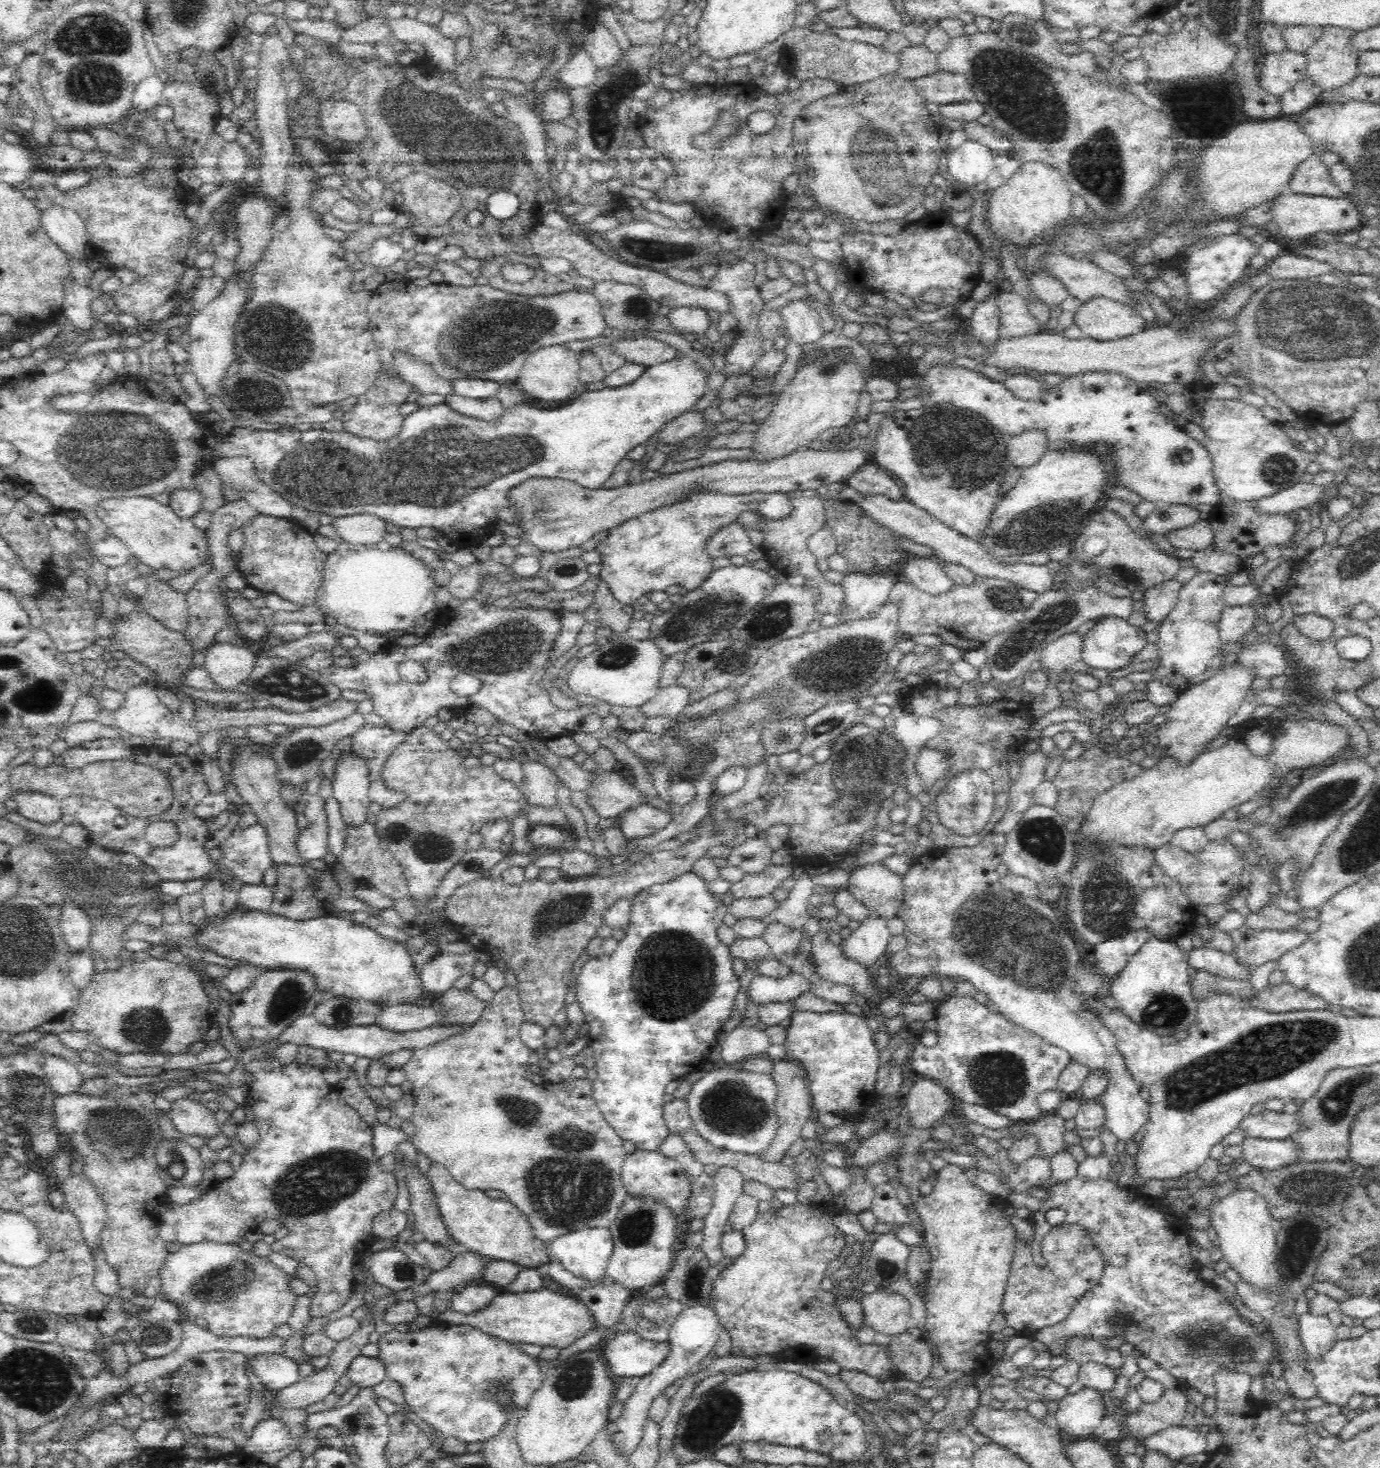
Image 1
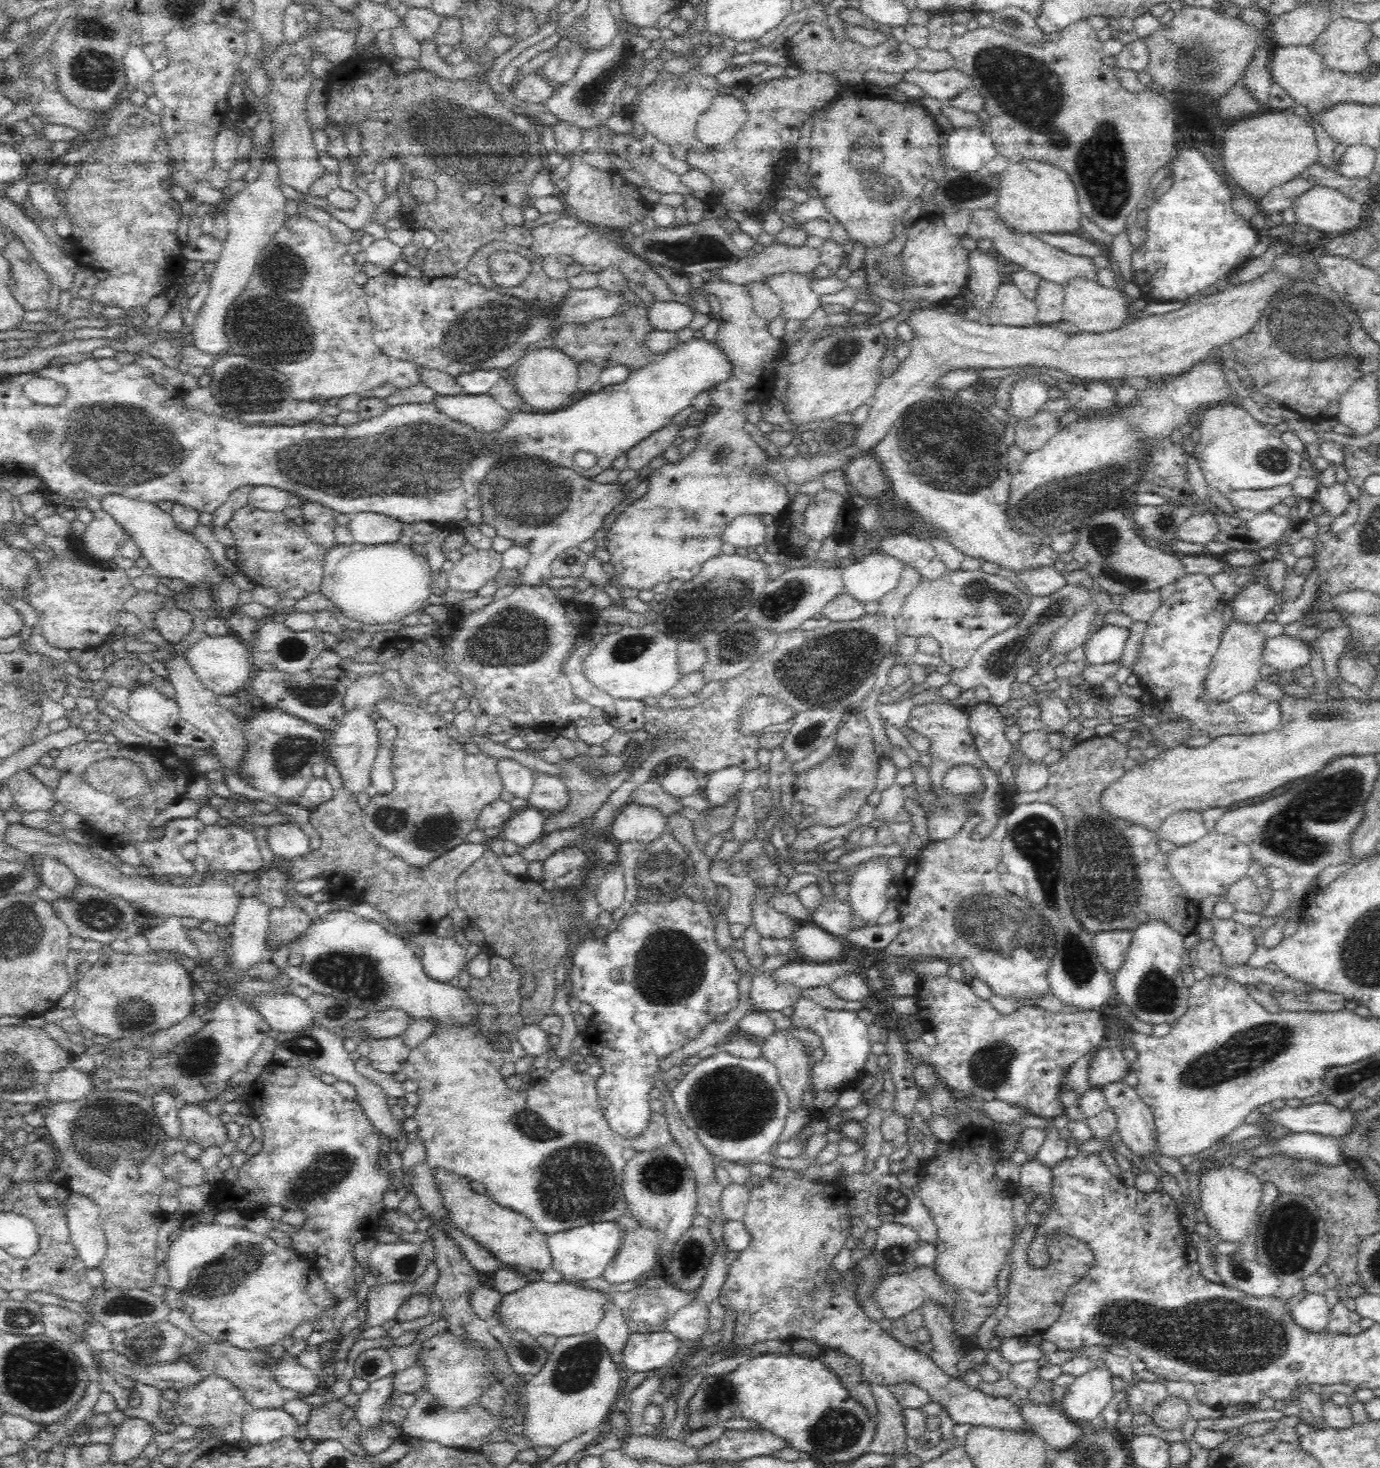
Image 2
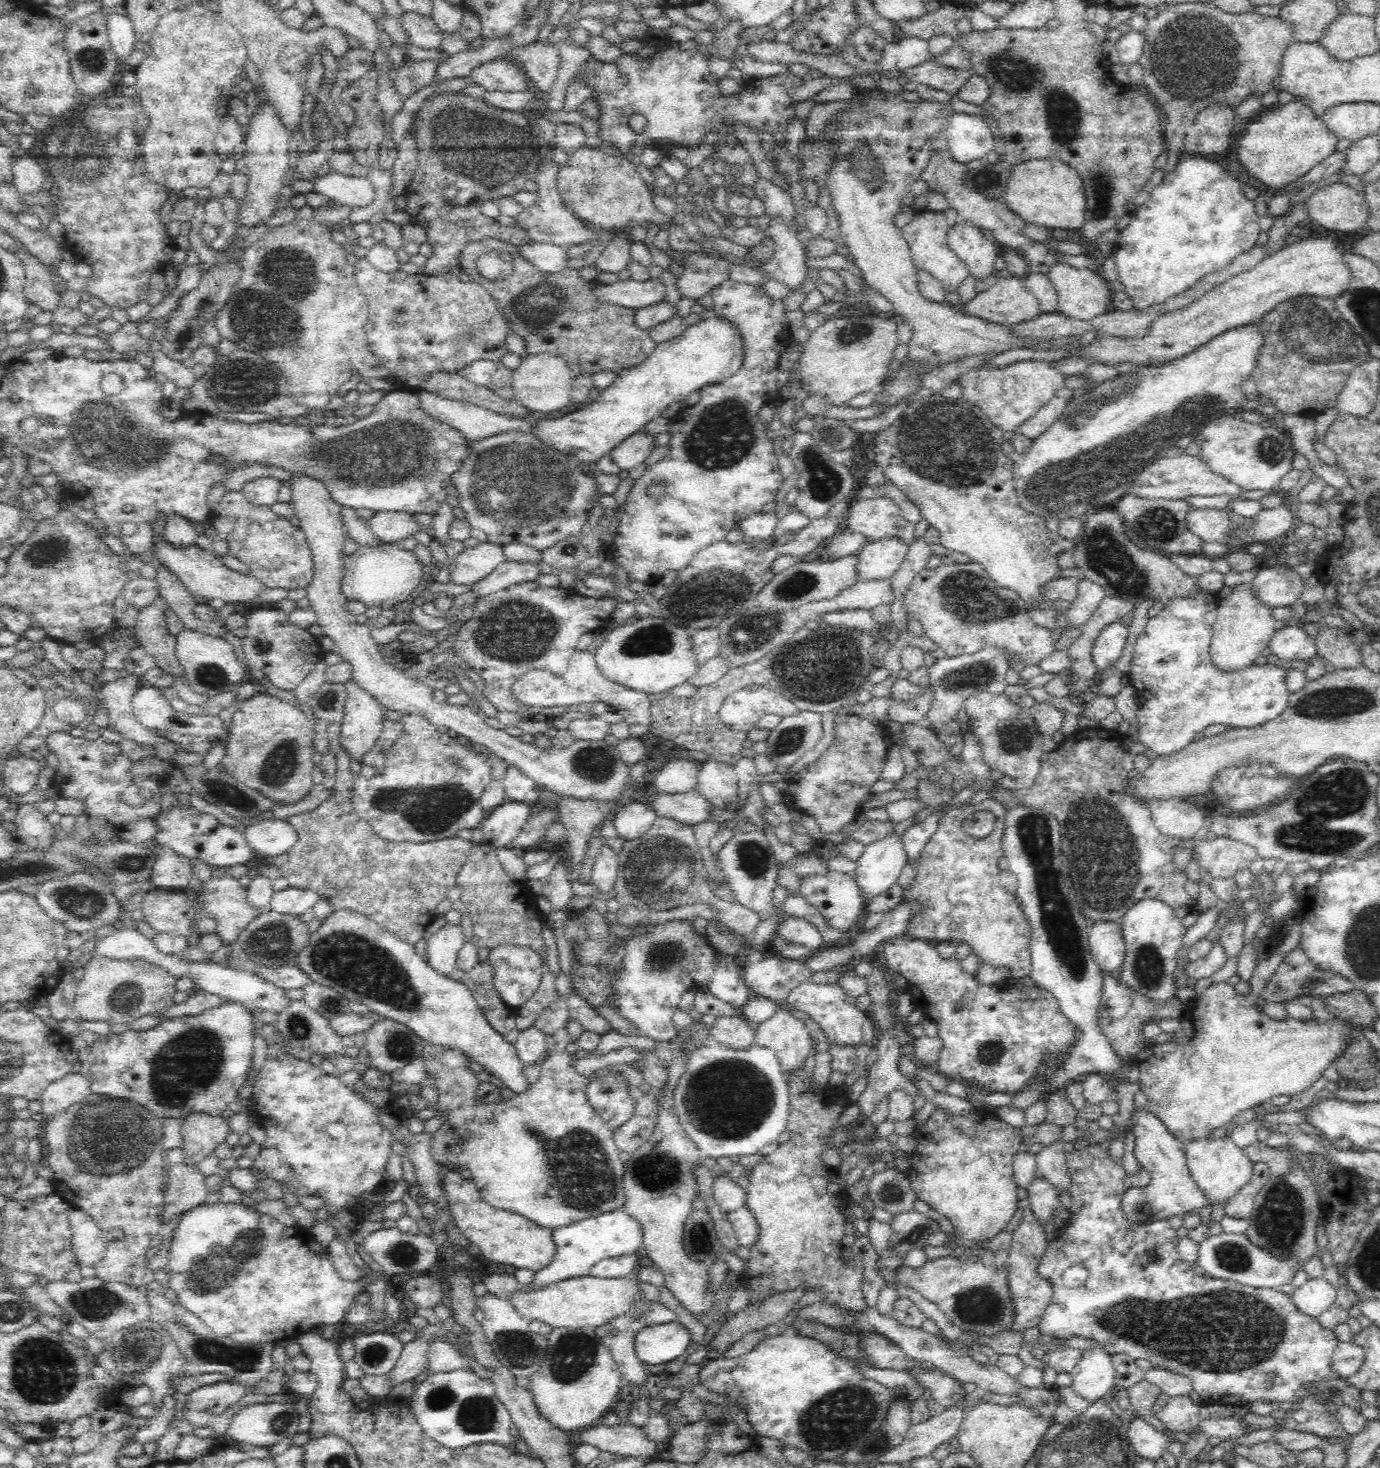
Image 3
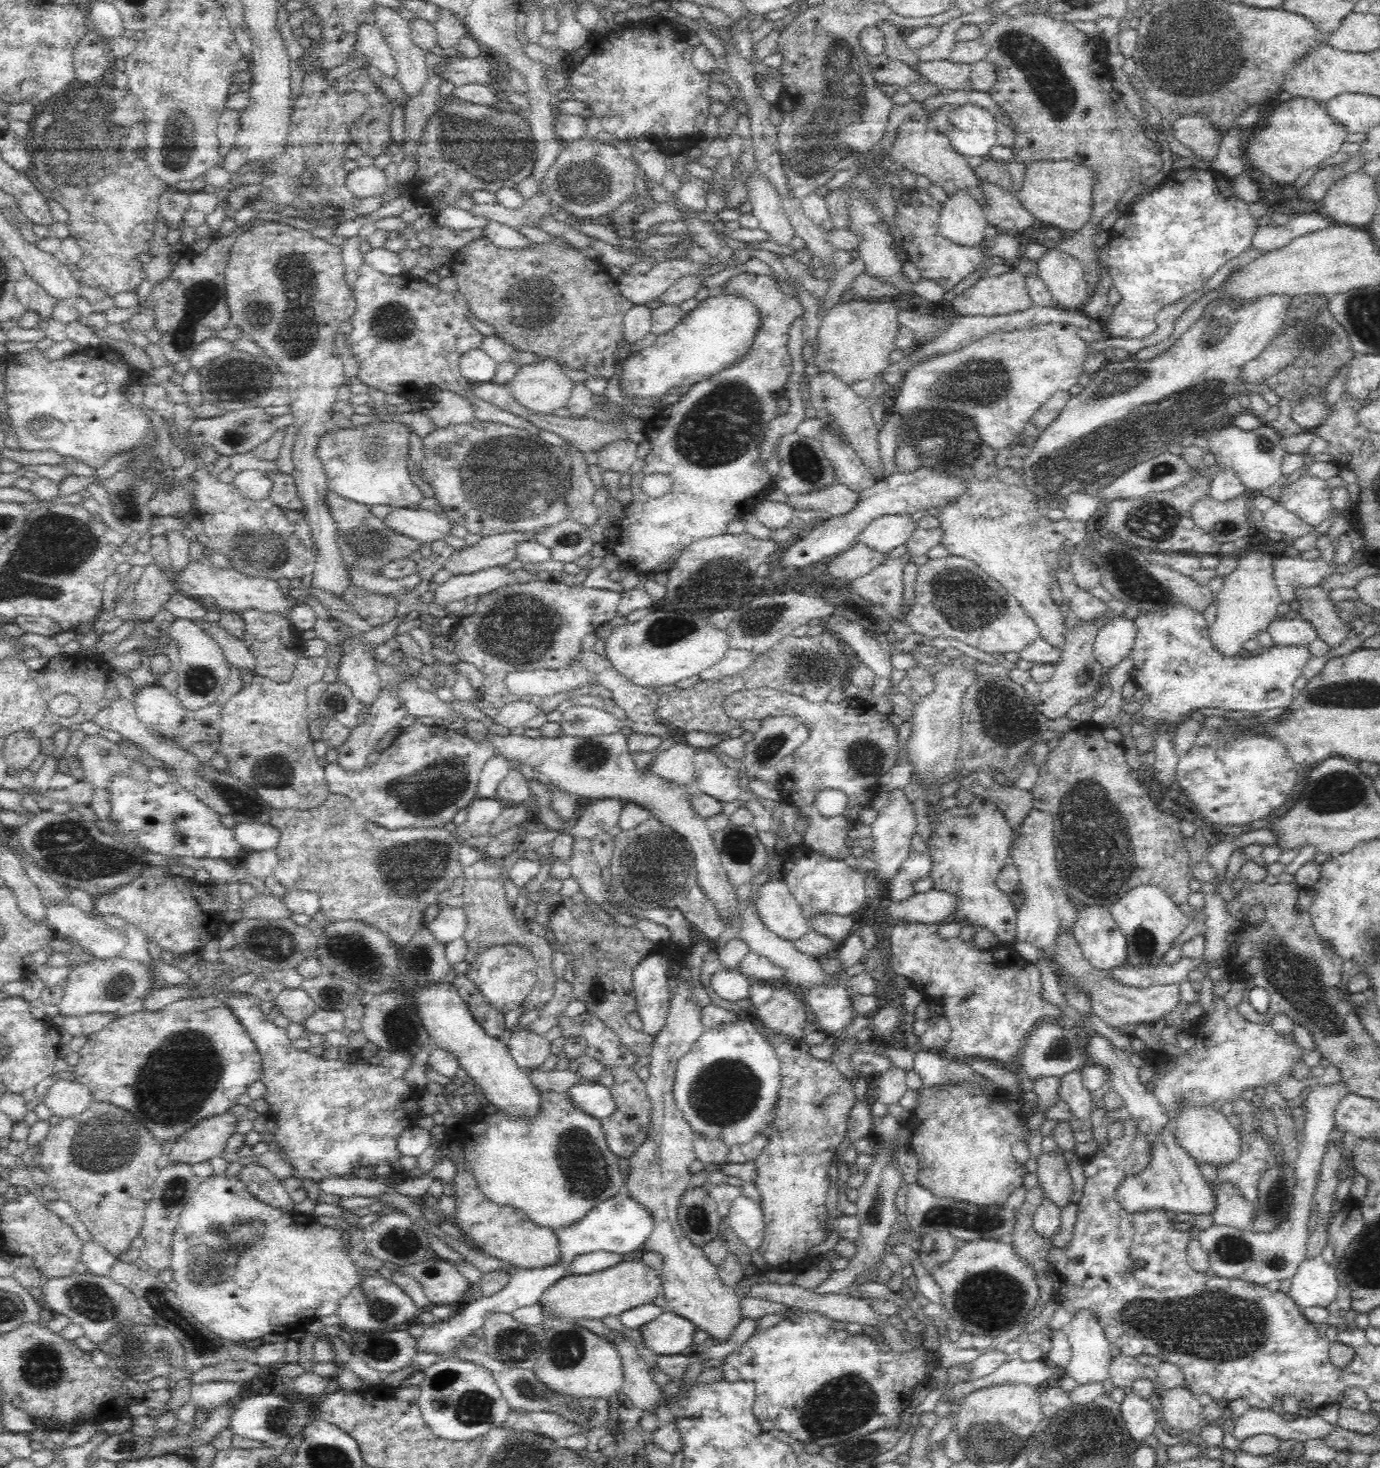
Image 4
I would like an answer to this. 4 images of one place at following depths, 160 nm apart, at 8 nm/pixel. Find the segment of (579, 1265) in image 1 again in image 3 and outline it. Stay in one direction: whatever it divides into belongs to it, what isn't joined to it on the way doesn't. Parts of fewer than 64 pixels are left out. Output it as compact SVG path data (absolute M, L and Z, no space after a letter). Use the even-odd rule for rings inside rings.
M624 1207L618 1210L608 1210L598 1216L590 1216L569 1226L554 1229L552 1238L556 1245L554 1258L540 1270L535 1270L532 1280L528 1284L519 1286L521 1292L530 1292L534 1288L542 1288L567 1278L576 1278L578 1275L586 1275L590 1267L600 1260L618 1258L637 1254L642 1251L644 1229L634 1216L631 1216Z

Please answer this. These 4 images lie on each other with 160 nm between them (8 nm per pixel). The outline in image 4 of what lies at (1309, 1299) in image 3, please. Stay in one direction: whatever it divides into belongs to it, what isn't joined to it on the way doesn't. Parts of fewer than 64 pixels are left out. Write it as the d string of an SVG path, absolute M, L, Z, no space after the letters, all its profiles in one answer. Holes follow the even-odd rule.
M1322 1255L1304 1257L1298 1270L1290 1278L1287 1294L1297 1306L1325 1308L1339 1290L1338 1274L1333 1264L1327 1264Z

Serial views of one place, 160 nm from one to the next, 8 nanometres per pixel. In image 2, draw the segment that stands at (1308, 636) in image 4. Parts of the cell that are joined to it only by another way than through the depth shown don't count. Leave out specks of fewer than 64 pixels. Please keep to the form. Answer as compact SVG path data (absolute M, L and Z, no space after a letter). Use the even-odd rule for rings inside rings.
M1276 636L1267 638L1263 651L1263 663L1277 671L1295 671L1309 665L1311 660L1310 646L1307 636Z

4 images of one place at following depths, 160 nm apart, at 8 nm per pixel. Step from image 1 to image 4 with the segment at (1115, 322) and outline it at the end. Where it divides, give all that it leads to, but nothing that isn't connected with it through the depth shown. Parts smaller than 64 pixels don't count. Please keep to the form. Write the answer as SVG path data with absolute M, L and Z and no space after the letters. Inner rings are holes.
M1061 248L1046 250L1037 260L1036 274L1051 292L1051 306L1080 312L1090 298L1081 263Z

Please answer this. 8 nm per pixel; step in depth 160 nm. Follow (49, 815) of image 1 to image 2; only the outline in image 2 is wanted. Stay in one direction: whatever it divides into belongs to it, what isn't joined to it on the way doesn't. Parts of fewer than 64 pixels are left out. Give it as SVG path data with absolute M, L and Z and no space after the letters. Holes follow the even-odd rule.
M30 769L15 772L4 783L22 812L51 811L56 804L54 790L44 786Z

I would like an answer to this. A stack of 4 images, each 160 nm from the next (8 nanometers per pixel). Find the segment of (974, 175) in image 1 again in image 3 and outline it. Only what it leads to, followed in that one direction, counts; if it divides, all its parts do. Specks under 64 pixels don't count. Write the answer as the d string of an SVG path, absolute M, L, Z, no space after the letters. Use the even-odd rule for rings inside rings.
M956 112L941 135L951 157L960 163L983 160L995 150L995 134L992 134L988 122L976 114Z

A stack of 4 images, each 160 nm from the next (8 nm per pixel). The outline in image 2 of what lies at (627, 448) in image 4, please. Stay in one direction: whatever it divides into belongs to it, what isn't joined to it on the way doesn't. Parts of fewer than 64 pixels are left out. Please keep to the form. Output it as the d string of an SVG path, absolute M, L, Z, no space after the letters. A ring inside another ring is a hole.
M670 424L654 432L650 436L640 440L638 444L630 447L626 453L626 468L630 470L640 470L651 460L662 455L671 446L672 441L679 436L684 424Z

